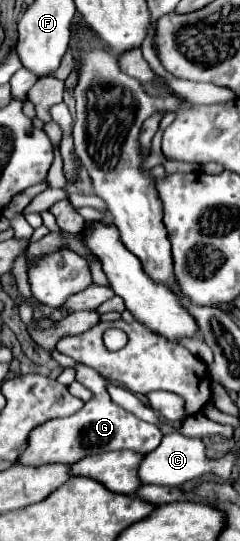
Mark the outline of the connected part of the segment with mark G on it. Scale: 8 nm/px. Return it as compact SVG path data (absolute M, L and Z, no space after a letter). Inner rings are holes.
M51 351L53 359L57 359L61 365L75 369L75 379L83 385L91 385L93 397L71 417L63 419L51 419L45 425L39 425L29 435L29 445L19 457L19 465L47 465L47 463L75 463L87 455L97 455L105 451L117 451L117 449L131 449L135 453L149 453L161 443L161 429L137 419L133 413L127 413L123 407L115 405L105 389L107 381L99 377L93 369L87 365L79 365L71 357L63 357L59 351Z

